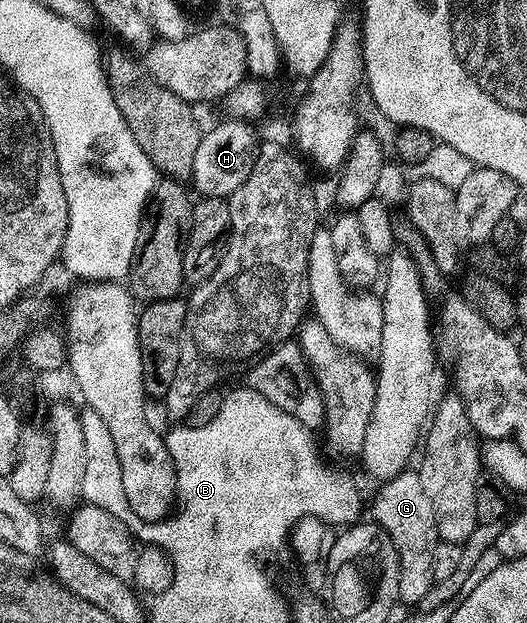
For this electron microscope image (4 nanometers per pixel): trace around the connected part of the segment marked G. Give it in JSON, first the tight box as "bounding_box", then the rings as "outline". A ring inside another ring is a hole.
{"bounding_box":[374,469,440,605],"outline":[[[406,469],[399,475],[393,476],[382,484],[383,487],[375,495],[375,515],[374,522],[380,527],[387,528],[391,538],[395,540],[395,547],[399,553],[399,597],[405,604],[417,605],[421,597],[425,597],[432,585],[436,583],[434,577],[434,549],[440,542],[439,534],[435,528],[435,518],[433,517],[433,501],[429,501],[427,487],[421,485],[421,477],[418,470]]]}

